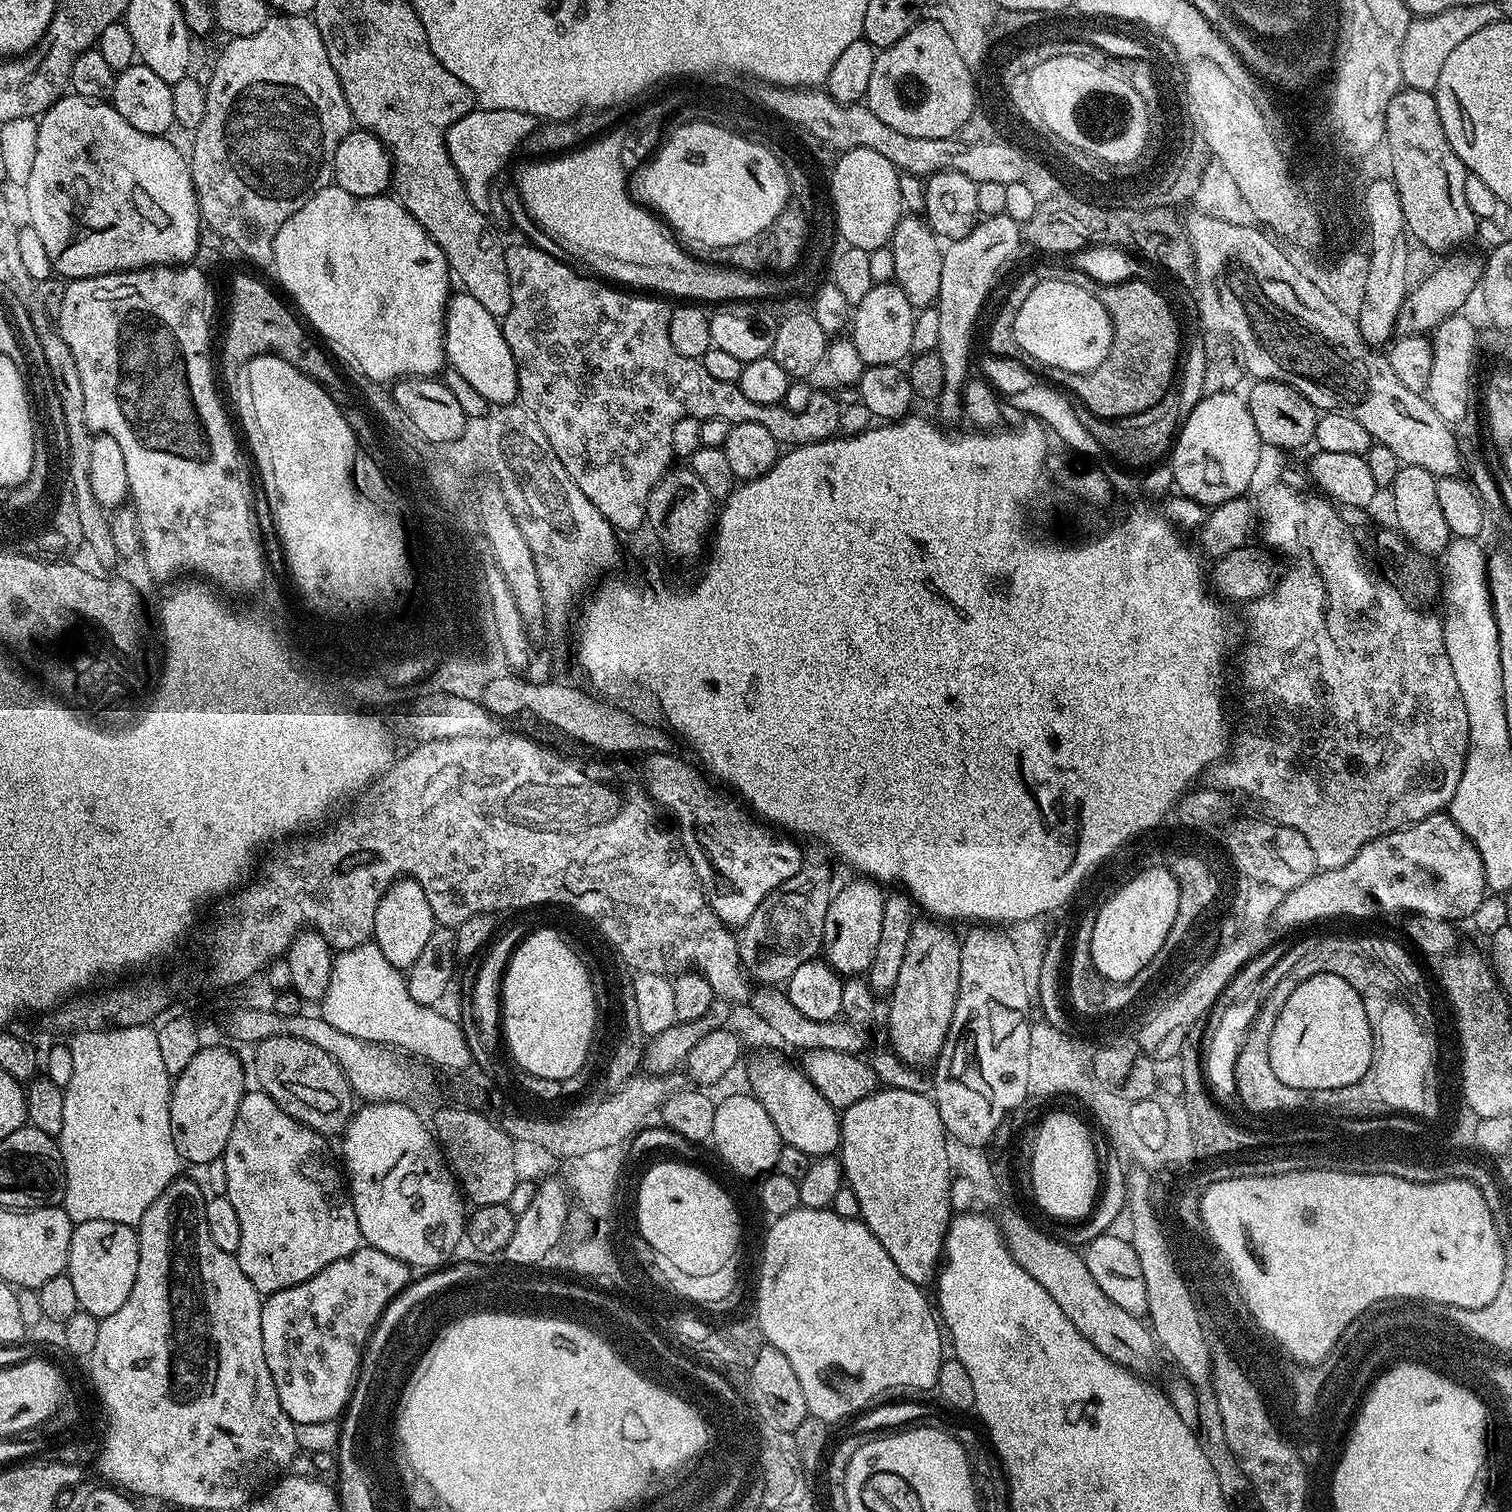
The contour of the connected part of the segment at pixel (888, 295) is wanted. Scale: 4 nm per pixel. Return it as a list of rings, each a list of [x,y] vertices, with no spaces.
[[[877,282],[855,305],[850,325],[850,339],[856,344],[865,365],[900,364],[909,359],[914,342],[918,309],[896,282]]]

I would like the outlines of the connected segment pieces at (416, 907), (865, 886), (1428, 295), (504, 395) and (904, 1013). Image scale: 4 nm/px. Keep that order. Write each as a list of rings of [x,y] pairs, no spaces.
[[[399,878],[388,886],[378,902],[372,935],[386,962],[390,962],[398,969],[407,970],[416,961],[418,954],[422,954],[427,939],[437,926],[438,923],[431,912],[430,903],[426,900],[422,886],[414,879]]]
[[[871,878],[859,879],[850,881],[841,892],[839,889],[826,910],[822,956],[845,978],[867,973],[874,962],[874,950],[878,950],[878,938],[882,935],[885,889]]]
[[[1456,254],[1445,262],[1441,268],[1436,268],[1424,281],[1421,282],[1420,288],[1413,287],[1410,295],[1407,296],[1402,304],[1402,310],[1398,314],[1396,319],[1396,331],[1397,337],[1401,336],[1422,336],[1431,333],[1439,324],[1450,316],[1457,315],[1461,311],[1460,308],[1468,299],[1472,296],[1472,291],[1477,288],[1481,283],[1480,280],[1480,264],[1472,256],[1460,256],[1464,254]]]
[[[460,290],[457,293],[457,296],[455,293],[449,299],[444,322],[444,354],[447,363],[458,370],[458,374],[462,374],[462,378],[466,378],[466,382],[470,382],[470,386],[474,386],[474,390],[478,390],[478,394],[482,394],[489,405],[511,404],[517,399],[520,390],[520,373],[516,370],[501,321],[469,292]]]
[[[935,918],[913,919],[910,930],[910,942],[906,942],[906,958],[898,973],[898,982],[894,982],[894,990],[887,997],[888,1003],[888,1040],[896,1051],[896,1056],[904,1064],[913,1064],[920,1068],[923,1064],[931,1065],[940,1056],[942,1046],[946,1042],[946,1034],[950,1030],[950,1022],[954,1018],[954,1006],[958,998],[960,985],[960,946],[959,935],[951,932],[947,923]]]

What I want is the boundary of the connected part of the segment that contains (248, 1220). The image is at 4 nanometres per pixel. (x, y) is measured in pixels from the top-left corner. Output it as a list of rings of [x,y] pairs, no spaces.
[[[259,1090],[245,1091],[238,1106],[238,1114],[234,1118],[234,1126],[230,1130],[230,1138],[224,1147],[222,1159],[225,1164],[225,1193],[230,1206],[234,1206],[235,1212],[238,1213],[238,1227],[242,1230],[242,1236],[238,1238],[238,1250],[234,1255],[236,1261],[240,1263],[242,1274],[246,1274],[246,1278],[250,1278],[250,1282],[261,1294],[271,1294],[278,1290],[286,1290],[290,1286],[298,1286],[312,1278],[318,1270],[325,1268],[330,1262],[336,1262],[338,1258],[346,1258],[351,1252],[361,1247],[362,1237],[358,1218],[354,1214],[354,1206],[346,1187],[345,1177],[342,1175],[337,1161],[336,1164],[332,1161],[332,1156],[328,1153],[328,1148],[324,1144],[327,1144],[325,1137],[314,1130],[310,1130],[305,1124],[299,1124],[294,1118],[290,1118],[290,1114],[281,1110],[267,1094]]]

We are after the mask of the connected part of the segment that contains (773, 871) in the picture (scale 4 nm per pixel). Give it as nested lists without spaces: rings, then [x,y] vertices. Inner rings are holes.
[[[655,753],[645,760],[648,761],[644,764],[643,779],[648,795],[657,805],[665,804],[676,815],[681,843],[689,849],[700,843],[708,855],[708,864],[696,864],[700,883],[711,892],[708,905],[725,924],[743,926],[772,890],[805,866],[803,850],[791,835],[761,822],[747,807],[719,792],[724,790],[695,763],[687,764],[669,753]]]

